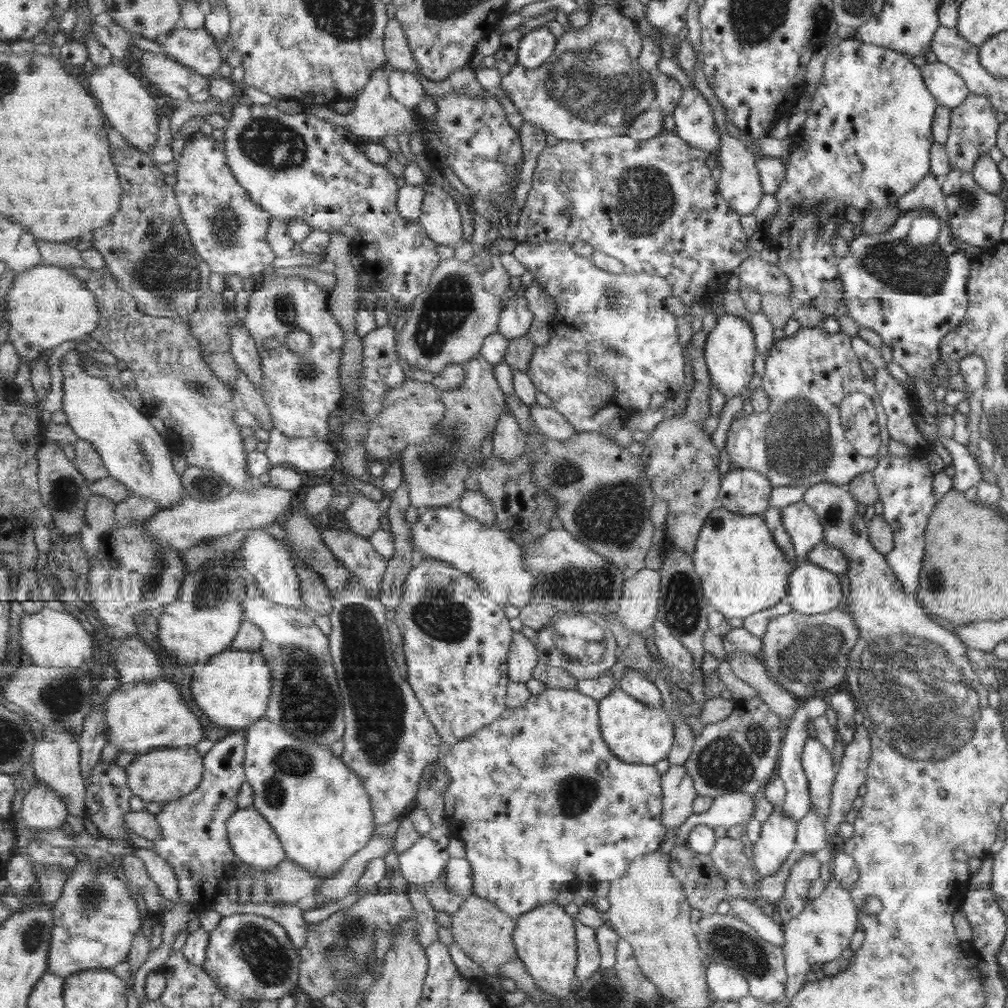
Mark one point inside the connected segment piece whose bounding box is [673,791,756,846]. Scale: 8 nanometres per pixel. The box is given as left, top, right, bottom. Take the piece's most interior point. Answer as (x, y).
(727, 810)

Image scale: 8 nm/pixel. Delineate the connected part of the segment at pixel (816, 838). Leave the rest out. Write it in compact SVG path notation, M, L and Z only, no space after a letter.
M809 806L807 814L804 814L796 822L795 847L796 852L815 852L821 850L827 844L828 832L825 830L824 821L813 807Z

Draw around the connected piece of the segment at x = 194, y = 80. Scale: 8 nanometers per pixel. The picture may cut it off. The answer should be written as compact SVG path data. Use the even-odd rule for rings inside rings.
M142 51L137 62L142 76L158 90L162 90L168 100L198 103L207 102L212 96L209 77L195 72L166 54Z

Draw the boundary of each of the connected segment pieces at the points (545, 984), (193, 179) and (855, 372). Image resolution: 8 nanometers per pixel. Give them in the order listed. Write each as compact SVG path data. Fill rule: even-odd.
M555 903L546 904L534 911L526 912L517 919L517 930L514 932L514 943L526 964L527 970L539 985L539 988L554 997L554 1000L565 1000L571 996L575 987L576 967L578 966L578 940L576 919L571 918L563 906Z
M199 131L187 139L184 152L176 167L177 185L174 187L174 192L195 249L203 260L210 264L212 272L223 277L237 274L247 282L257 282L269 272L276 258L268 241L272 215L263 211L263 208L260 208L251 199L247 190L239 184L231 171L224 145L213 141L210 135Z
M821 326L820 327L801 327L795 334L785 337L775 341L772 344L772 347L768 350L767 356L764 359L764 372L761 378L761 383L759 388L765 391L765 394L768 398L767 408L763 412L752 412L749 415L743 415L738 419L733 419L728 426L727 434L724 442L724 449L727 451L729 461L732 467L755 470L759 474L762 474L767 478L769 484L772 487L780 486L805 486L810 487L813 484L817 483L831 483L836 485L846 485L854 476L864 472L871 472L871 469L875 468L876 463L885 458L888 455L887 452L887 441L889 440L887 431L886 431L886 414L880 405L877 391L874 389L874 382L863 375L861 368L859 367L859 358L855 356L853 349L850 347L850 337L844 333L829 333L825 331ZM862 392L866 394L871 400L872 405L874 406L874 411L877 414L877 425L879 428L879 434L881 435L879 450L875 456L865 457L860 456L855 452L854 448L846 441L844 437L844 432L842 431L841 424L839 422L839 403L843 400L845 395Z

